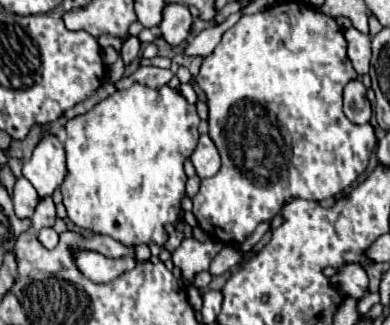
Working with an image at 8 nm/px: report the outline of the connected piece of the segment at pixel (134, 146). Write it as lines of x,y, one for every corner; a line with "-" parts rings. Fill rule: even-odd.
133,84
127,90
117,90
87,114
71,118
65,126
69,174
61,186
69,220
75,226
87,228
95,234
111,236
127,248
137,248
139,244
157,244
163,248
167,242
165,224
183,220
181,200
185,198
187,182
183,162
191,156
199,142
197,128
197,110
195,106
187,104
179,90
173,90
169,86
149,88
145,84

